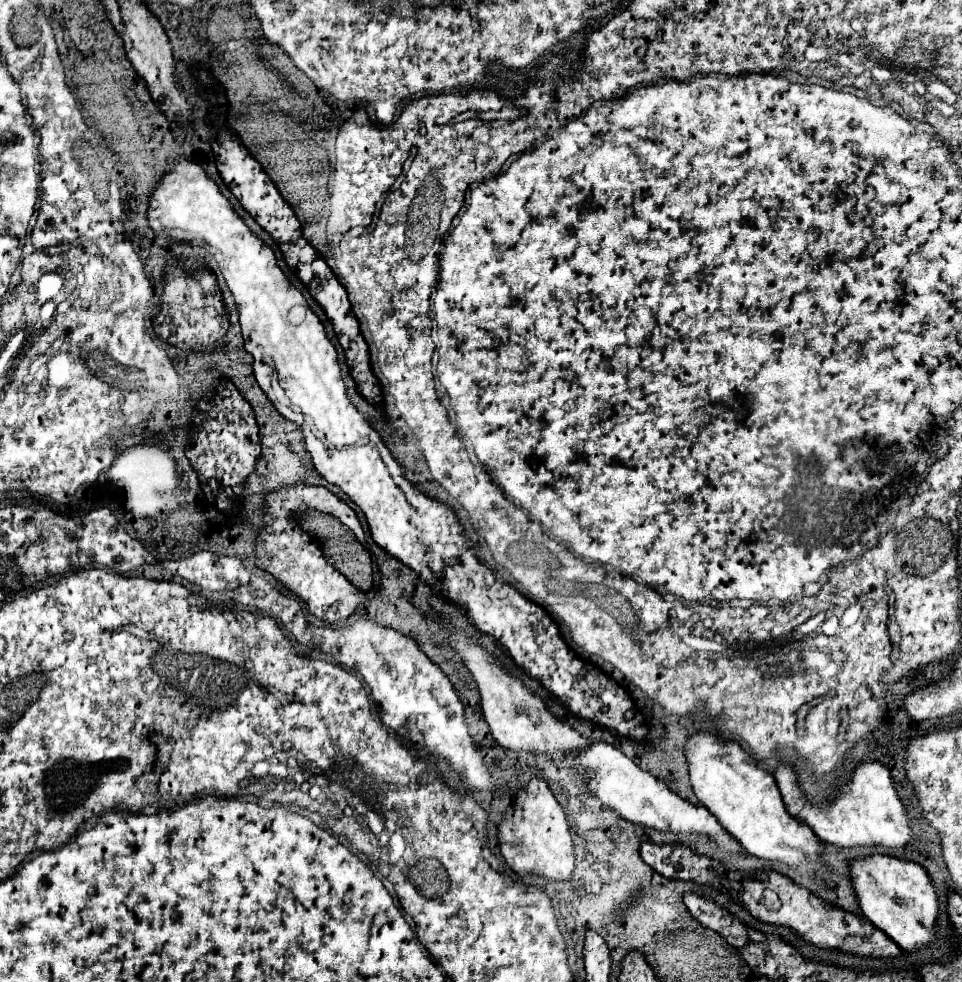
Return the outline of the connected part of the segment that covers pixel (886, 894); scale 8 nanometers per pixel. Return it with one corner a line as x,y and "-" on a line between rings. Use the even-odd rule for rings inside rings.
870,854
848,862
848,870
852,872
850,874
852,888
858,898
860,910
900,948
904,950
914,950
914,946
922,948
934,938
938,902
934,886
920,864
886,854
-
898,898
902,900
902,904
898,904

